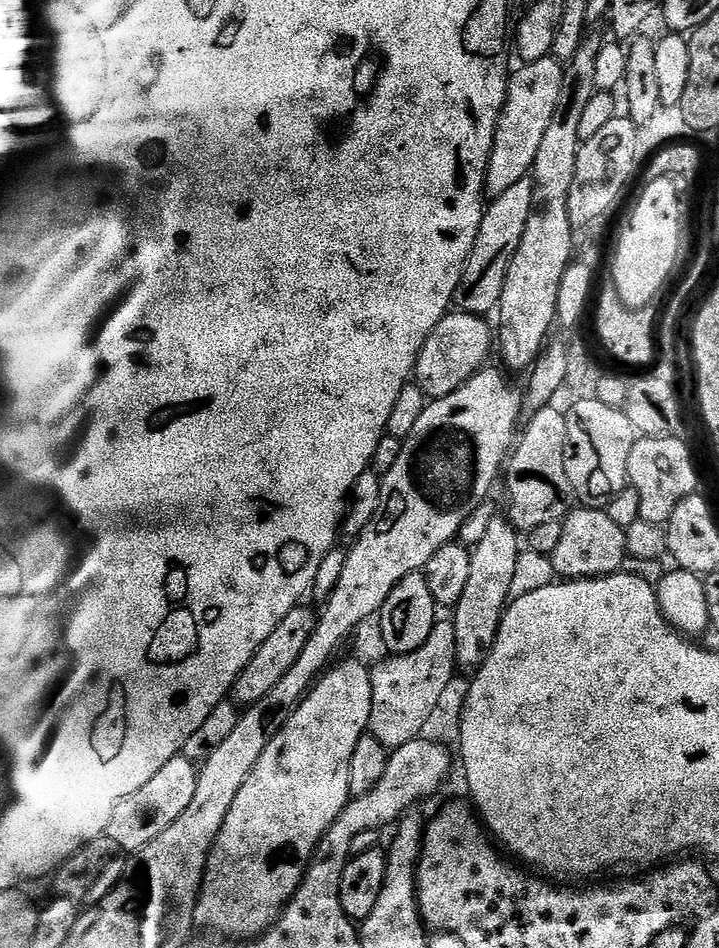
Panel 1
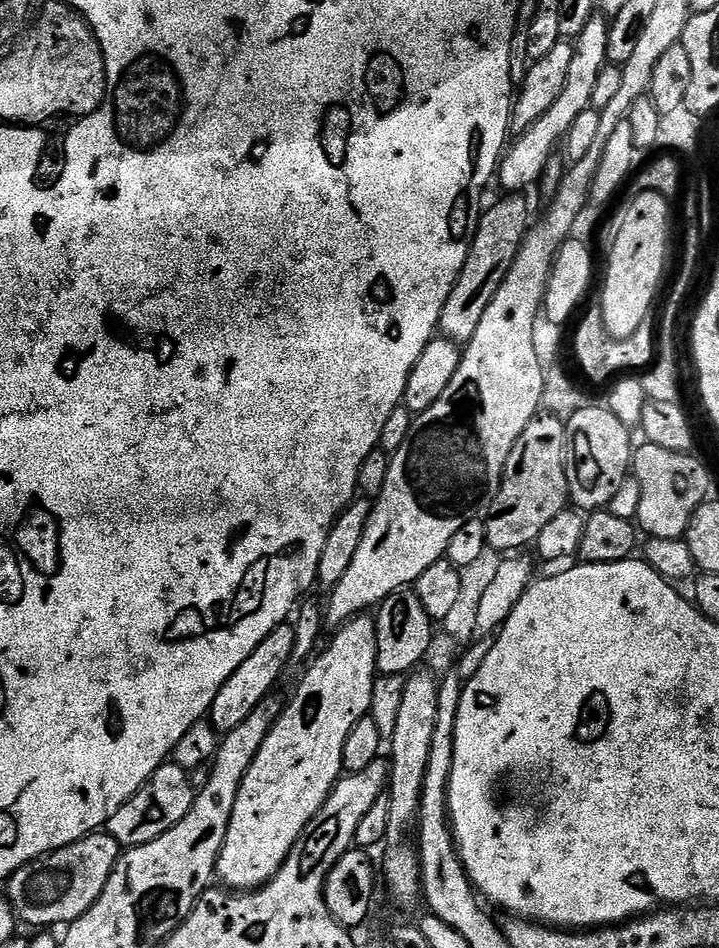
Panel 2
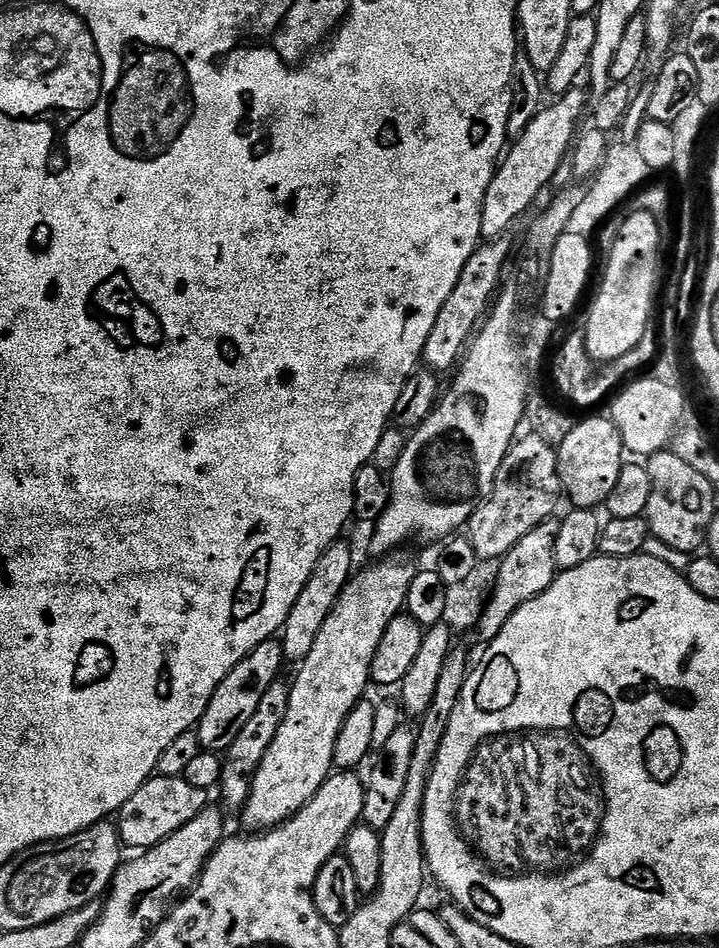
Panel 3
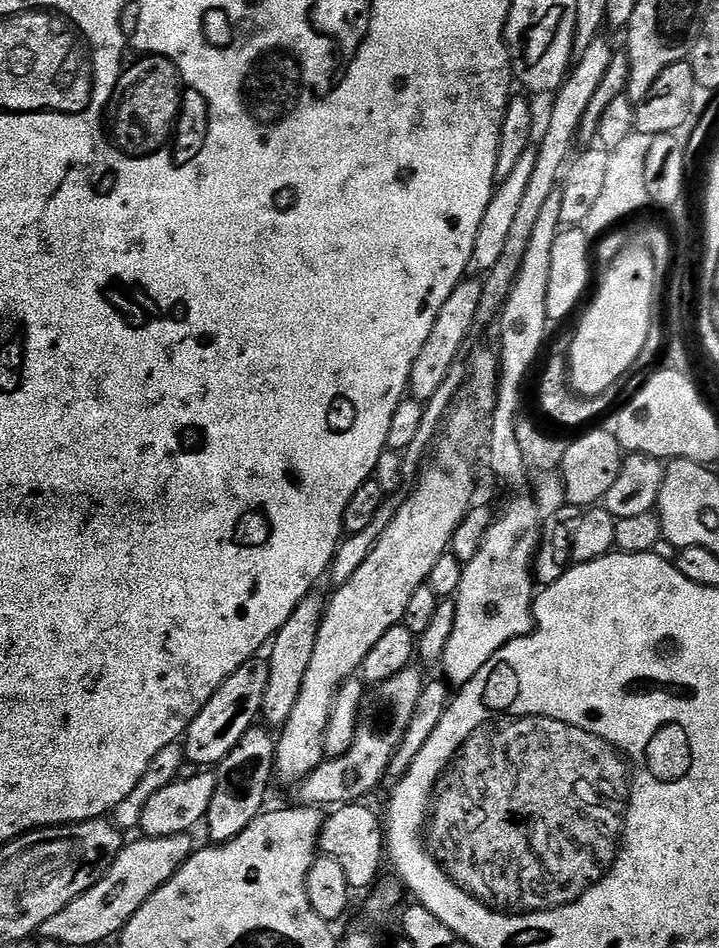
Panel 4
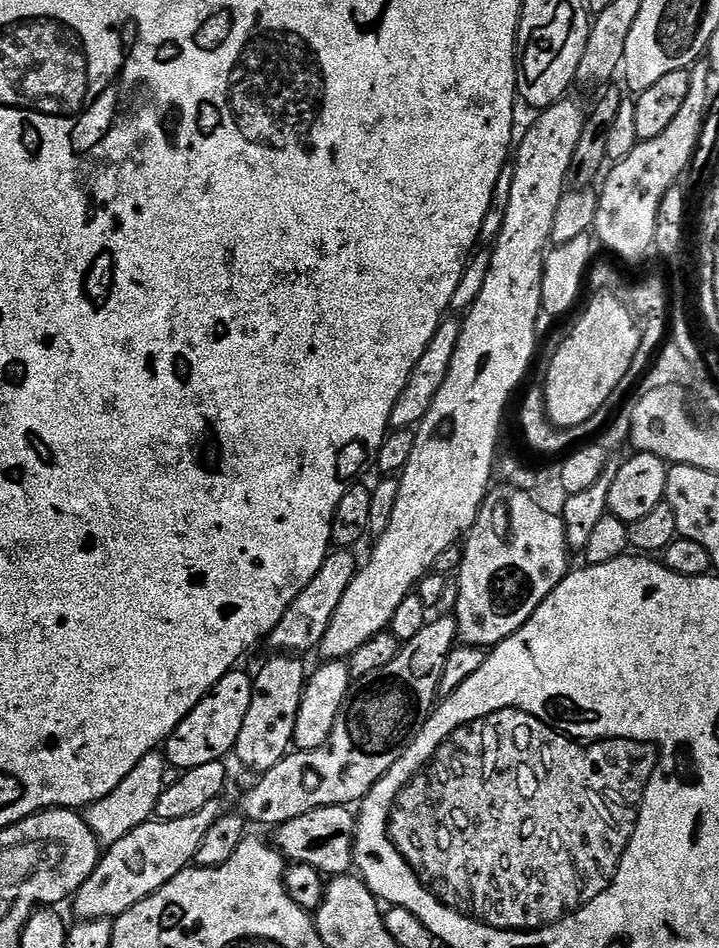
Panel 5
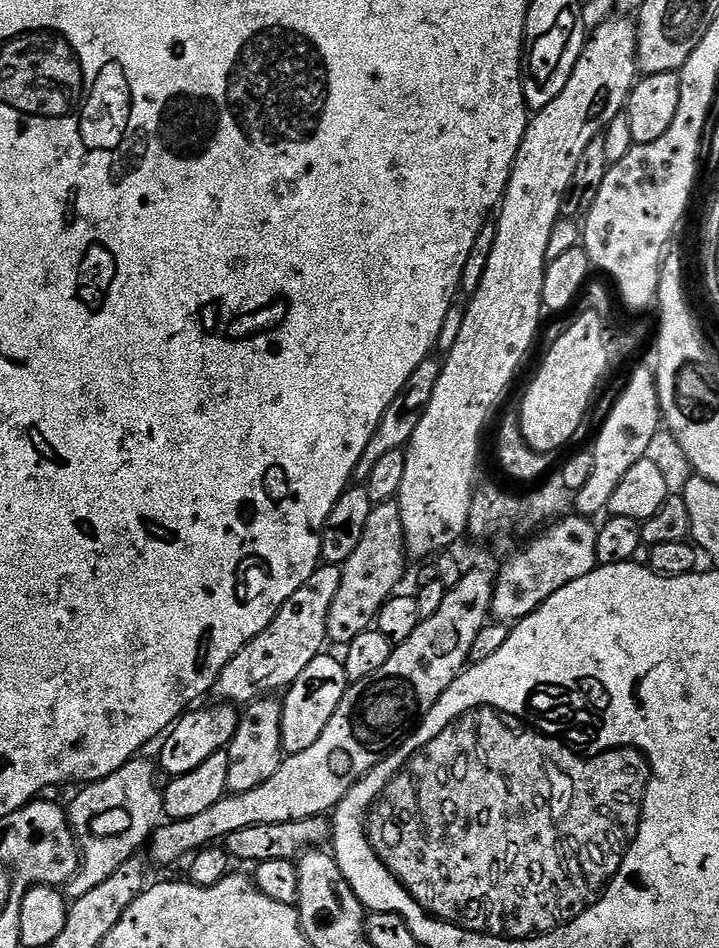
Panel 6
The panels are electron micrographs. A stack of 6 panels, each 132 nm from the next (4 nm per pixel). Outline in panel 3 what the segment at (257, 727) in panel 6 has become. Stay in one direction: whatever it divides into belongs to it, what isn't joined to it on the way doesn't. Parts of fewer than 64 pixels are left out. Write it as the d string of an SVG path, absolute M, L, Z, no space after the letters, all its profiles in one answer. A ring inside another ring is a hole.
M345 542L331 544L318 558L318 566L314 566L314 574L310 574L310 582L302 586L302 594L298 594L298 602L294 602L294 610L286 618L282 629L285 661L303 662L306 654L314 647L318 638L318 630L322 630L326 618L330 618L330 610L334 610L340 601L342 590L354 575L352 568L352 548Z

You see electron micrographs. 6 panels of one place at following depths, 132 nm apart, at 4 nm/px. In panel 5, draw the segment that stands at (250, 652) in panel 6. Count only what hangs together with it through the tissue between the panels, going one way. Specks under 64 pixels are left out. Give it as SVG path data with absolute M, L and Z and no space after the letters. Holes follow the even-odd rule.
M348 550L329 551L328 557L322 562L318 574L310 578L306 590L294 598L294 602L282 614L278 626L274 626L270 637L273 649L284 654L304 654L319 649L322 638L326 634L326 626L330 626L330 618L334 618L334 610L338 610L338 602L342 602L342 594L346 594L346 586L356 576L358 560L352 557L353 553Z

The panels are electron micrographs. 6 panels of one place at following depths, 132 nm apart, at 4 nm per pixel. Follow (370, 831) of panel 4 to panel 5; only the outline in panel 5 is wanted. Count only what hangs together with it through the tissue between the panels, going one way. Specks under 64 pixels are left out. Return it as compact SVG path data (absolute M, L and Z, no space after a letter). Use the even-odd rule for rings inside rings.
M343 804L316 808L275 829L274 846L285 861L314 866L325 877L342 876L354 868L356 851L356 816Z

